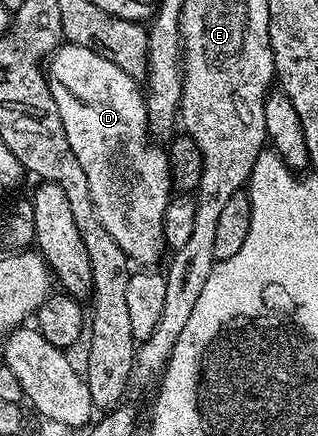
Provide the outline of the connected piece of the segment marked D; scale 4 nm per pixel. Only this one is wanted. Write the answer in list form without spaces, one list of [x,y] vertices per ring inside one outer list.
[[[69,43],[50,54],[44,72],[68,135],[68,147],[88,175],[88,191],[92,191],[100,223],[135,266],[157,266],[162,249],[167,248],[164,219],[172,200],[170,161],[165,148],[150,145],[146,98],[139,82],[106,56]]]

